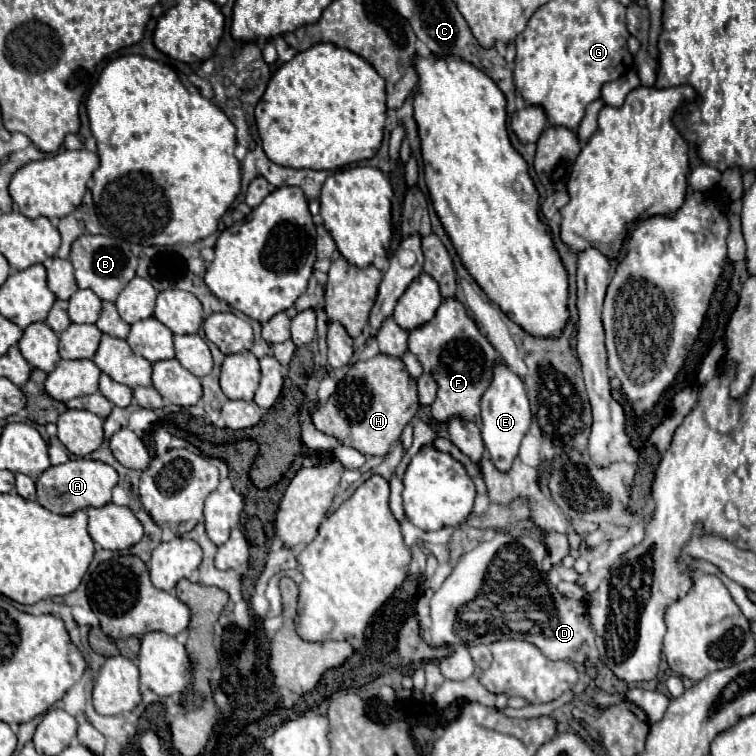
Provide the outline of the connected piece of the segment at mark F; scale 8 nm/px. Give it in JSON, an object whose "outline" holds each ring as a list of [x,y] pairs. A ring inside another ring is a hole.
{"outline":[[[445,298],[437,316],[409,334],[409,352],[419,358],[423,372],[437,382],[437,398],[431,404],[433,420],[447,424],[451,418],[461,418],[481,424],[479,402],[493,380],[497,350],[481,334],[467,308],[457,298]]]}

